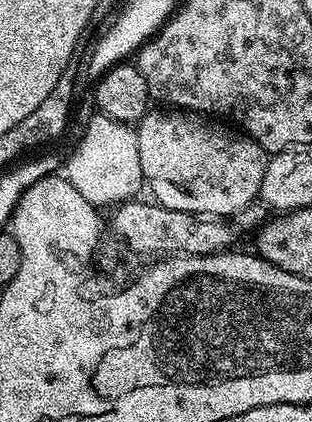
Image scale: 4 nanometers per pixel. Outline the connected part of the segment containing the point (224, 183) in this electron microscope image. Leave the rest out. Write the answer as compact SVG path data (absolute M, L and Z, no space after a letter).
M157 110L146 111L135 127L144 186L156 202L194 217L235 217L260 196L269 159L256 141L201 113Z

